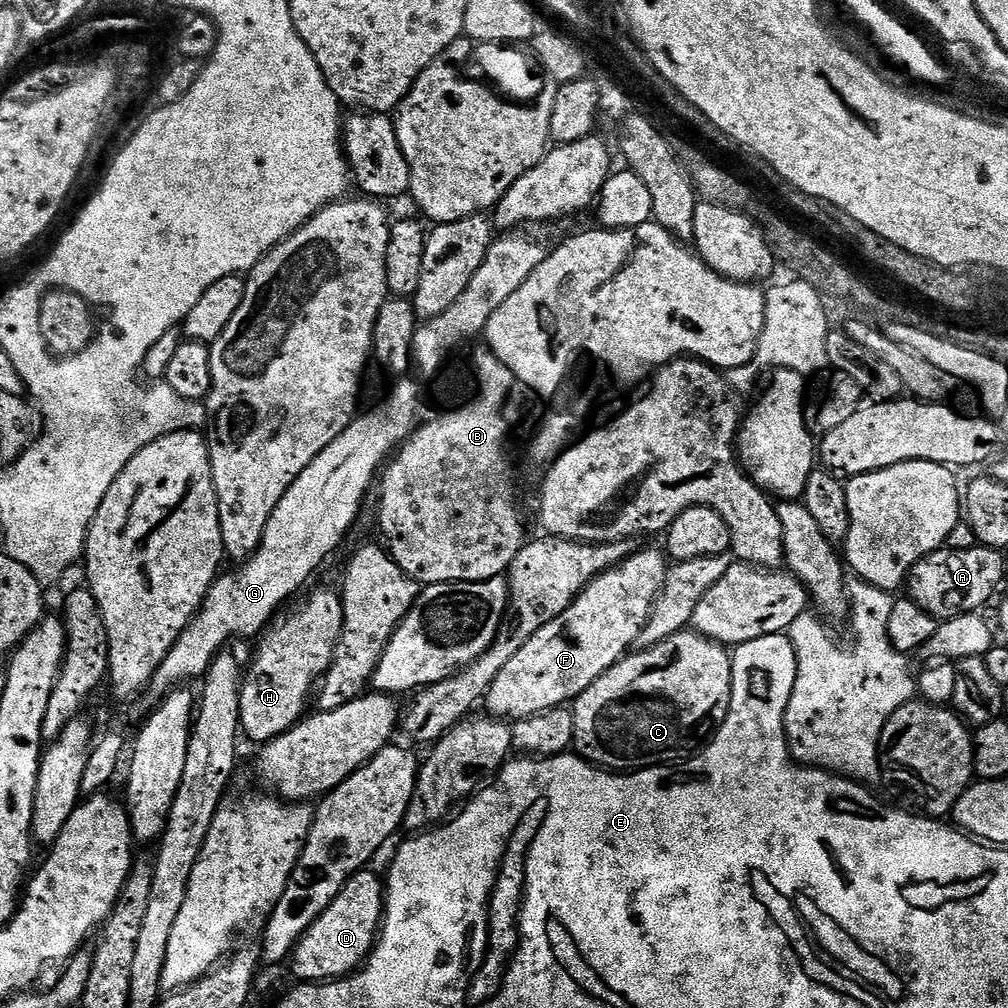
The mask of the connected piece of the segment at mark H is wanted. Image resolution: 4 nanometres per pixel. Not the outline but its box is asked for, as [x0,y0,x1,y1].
[240,588,344,746]

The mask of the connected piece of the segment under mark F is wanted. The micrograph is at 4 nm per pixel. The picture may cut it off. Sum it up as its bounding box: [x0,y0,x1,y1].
[486,548,670,722]

